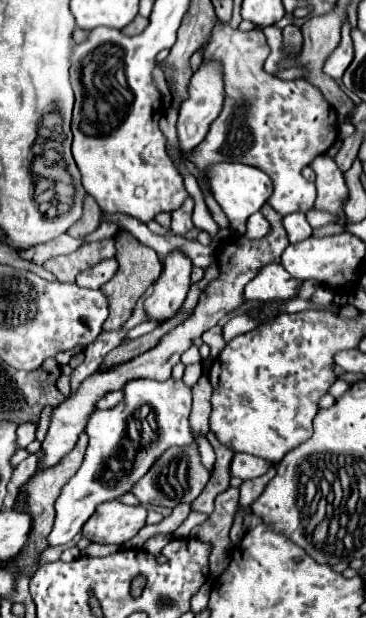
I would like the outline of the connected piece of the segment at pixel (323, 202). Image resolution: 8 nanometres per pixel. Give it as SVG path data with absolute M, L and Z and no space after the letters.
M327 154L317 156L309 166L317 174L315 208L323 210L323 212L331 212L337 218L337 224L347 228L349 222L347 222L347 216L345 216L345 200L349 196L349 188L347 188L343 172L335 164L335 160L329 158Z

